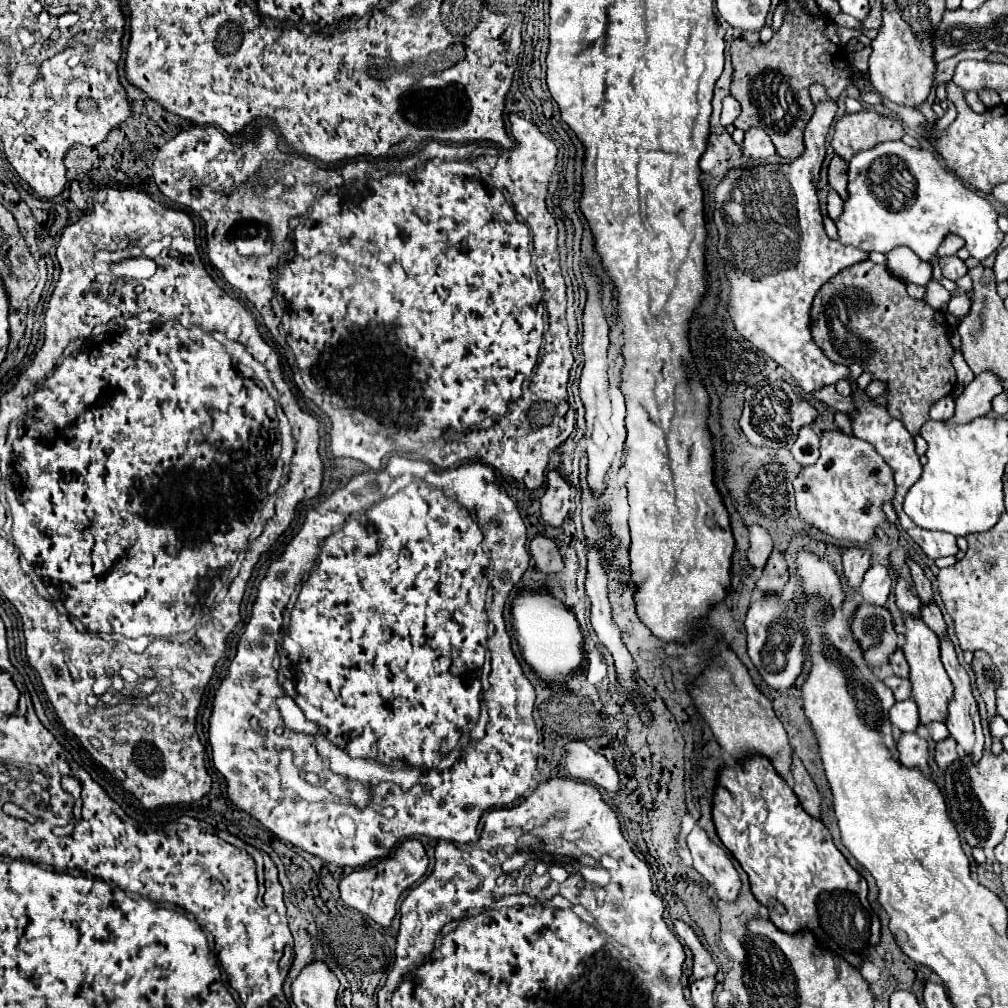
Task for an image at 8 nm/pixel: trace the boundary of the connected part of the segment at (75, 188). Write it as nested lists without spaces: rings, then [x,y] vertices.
[[[76,180],[70,184],[70,200],[72,200],[80,210],[84,210],[84,208],[86,208],[86,200],[84,200],[82,190],[80,190],[80,184],[78,184]]]

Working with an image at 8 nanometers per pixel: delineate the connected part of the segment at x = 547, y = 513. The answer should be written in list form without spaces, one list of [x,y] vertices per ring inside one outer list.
[[[548,472],[548,486],[540,500],[540,514],[542,520],[554,528],[562,526],[570,510],[570,486],[568,482],[556,472]]]

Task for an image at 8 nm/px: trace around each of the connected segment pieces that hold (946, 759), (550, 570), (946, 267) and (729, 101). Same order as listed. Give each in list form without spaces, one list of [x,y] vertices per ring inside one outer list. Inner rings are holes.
[[[948,736],[946,740],[942,740],[942,742],[938,742],[936,744],[936,764],[944,770],[944,768],[948,768],[948,764],[952,764],[952,760],[956,760],[956,756],[958,756],[958,750],[956,750],[958,746],[956,746],[956,740],[952,738],[952,736]]]
[[[536,536],[530,542],[530,554],[532,554],[538,570],[544,574],[554,574],[564,568],[554,540],[550,540],[546,536]]]
[[[944,256],[940,258],[940,268],[942,268],[942,274],[950,280],[956,280],[960,276],[964,276],[968,272],[966,264],[958,258],[958,256]]]
[[[726,96],[724,98],[724,106],[722,106],[722,118],[720,118],[720,124],[722,126],[730,126],[740,114],[740,104],[736,98],[732,96]]]

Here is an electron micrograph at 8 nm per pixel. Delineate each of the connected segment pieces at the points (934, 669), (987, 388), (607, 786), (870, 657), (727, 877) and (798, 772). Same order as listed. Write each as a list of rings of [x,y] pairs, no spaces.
[[[902,614],[906,624],[906,644],[902,646],[904,656],[910,664],[910,682],[912,682],[912,698],[918,704],[920,710],[920,724],[928,722],[944,722],[944,716],[948,716],[948,700],[952,698],[952,682],[944,670],[944,664],[940,660],[940,638],[934,634],[918,616]]]
[[[994,372],[978,374],[956,400],[956,414],[948,422],[966,424],[976,416],[986,416],[992,410],[992,398],[1002,390],[1002,380]]]
[[[568,742],[564,746],[564,760],[572,778],[590,782],[608,792],[620,792],[620,778],[614,766],[602,754],[594,752],[586,742]]]
[[[860,604],[852,618],[852,636],[860,644],[866,664],[872,670],[880,670],[888,664],[892,652],[896,652],[896,632],[892,616],[882,606]]]
[[[694,826],[686,840],[694,860],[694,870],[702,874],[702,878],[714,888],[718,898],[722,898],[724,902],[734,902],[740,892],[740,876],[726,852],[716,846],[700,826]]]
[[[794,754],[792,756],[792,776],[794,776],[794,794],[798,796],[802,808],[814,816],[814,818],[820,818],[820,802],[822,802],[822,796],[816,788],[816,784],[812,782],[810,774],[806,772],[804,764],[800,762],[800,758]]]

